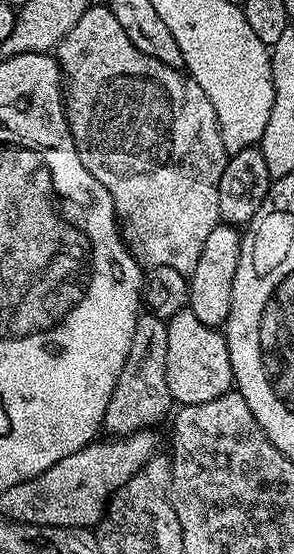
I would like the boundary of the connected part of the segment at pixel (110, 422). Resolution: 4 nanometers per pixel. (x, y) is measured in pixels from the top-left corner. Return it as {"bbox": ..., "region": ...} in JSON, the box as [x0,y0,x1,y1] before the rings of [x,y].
{"bbox":[103,311,173,438],"region":[[[147,311],[141,312],[134,327],[134,339],[130,339],[126,363],[122,363],[122,375],[118,375],[118,383],[114,383],[114,395],[110,395],[110,403],[106,403],[103,428],[112,429],[113,438],[152,429],[164,416],[167,418],[173,412],[170,387],[166,387],[167,334],[165,318],[156,317]]]}

